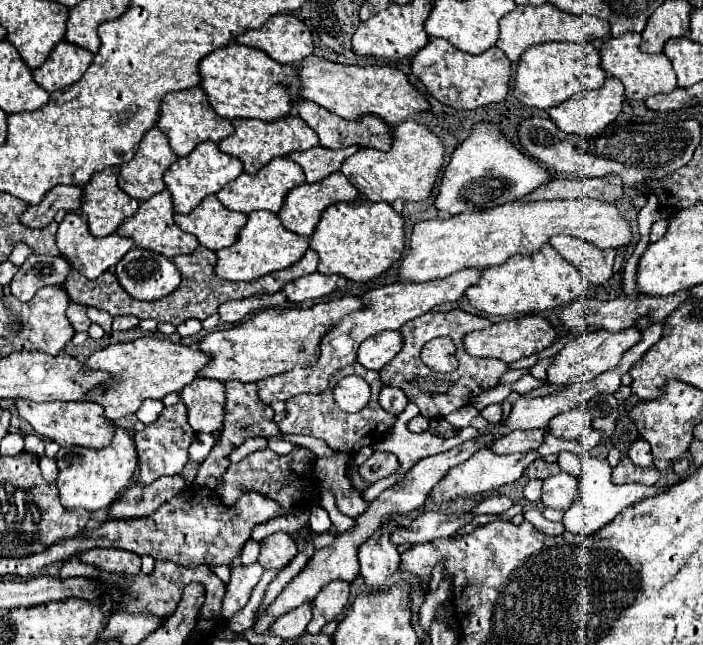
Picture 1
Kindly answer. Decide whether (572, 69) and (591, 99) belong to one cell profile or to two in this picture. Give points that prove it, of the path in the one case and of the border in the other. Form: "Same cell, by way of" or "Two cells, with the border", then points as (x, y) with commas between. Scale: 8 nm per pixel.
Two cells, with the border (547, 111), (552, 106), (559, 106), (562, 102), (574, 97), (576, 94), (586, 90), (600, 89), (608, 76)

